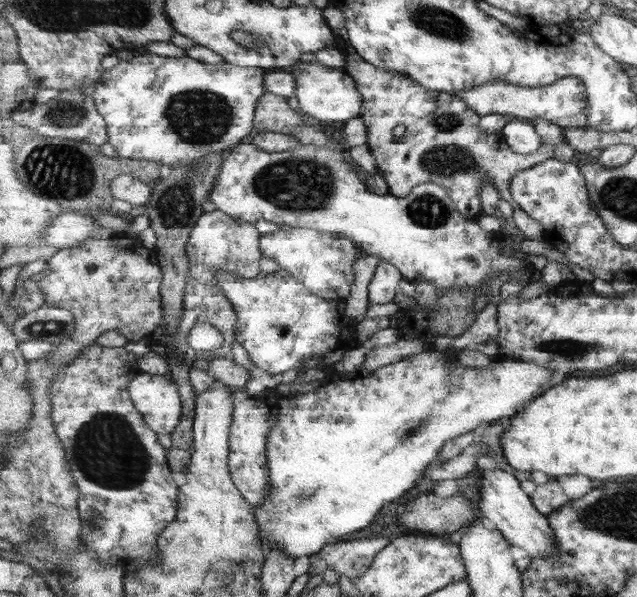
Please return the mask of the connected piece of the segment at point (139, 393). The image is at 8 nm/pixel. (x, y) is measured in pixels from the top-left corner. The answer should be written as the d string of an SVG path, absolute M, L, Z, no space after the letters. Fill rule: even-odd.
M142 372L130 383L130 396L155 433L170 435L183 417L178 385L171 375Z

